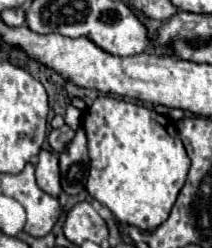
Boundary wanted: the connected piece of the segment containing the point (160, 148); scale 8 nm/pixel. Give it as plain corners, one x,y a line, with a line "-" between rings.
100,95
82,113
82,129
86,131
90,153
86,191
124,225
134,225
144,231
162,225
190,169
190,159
174,121
144,105

